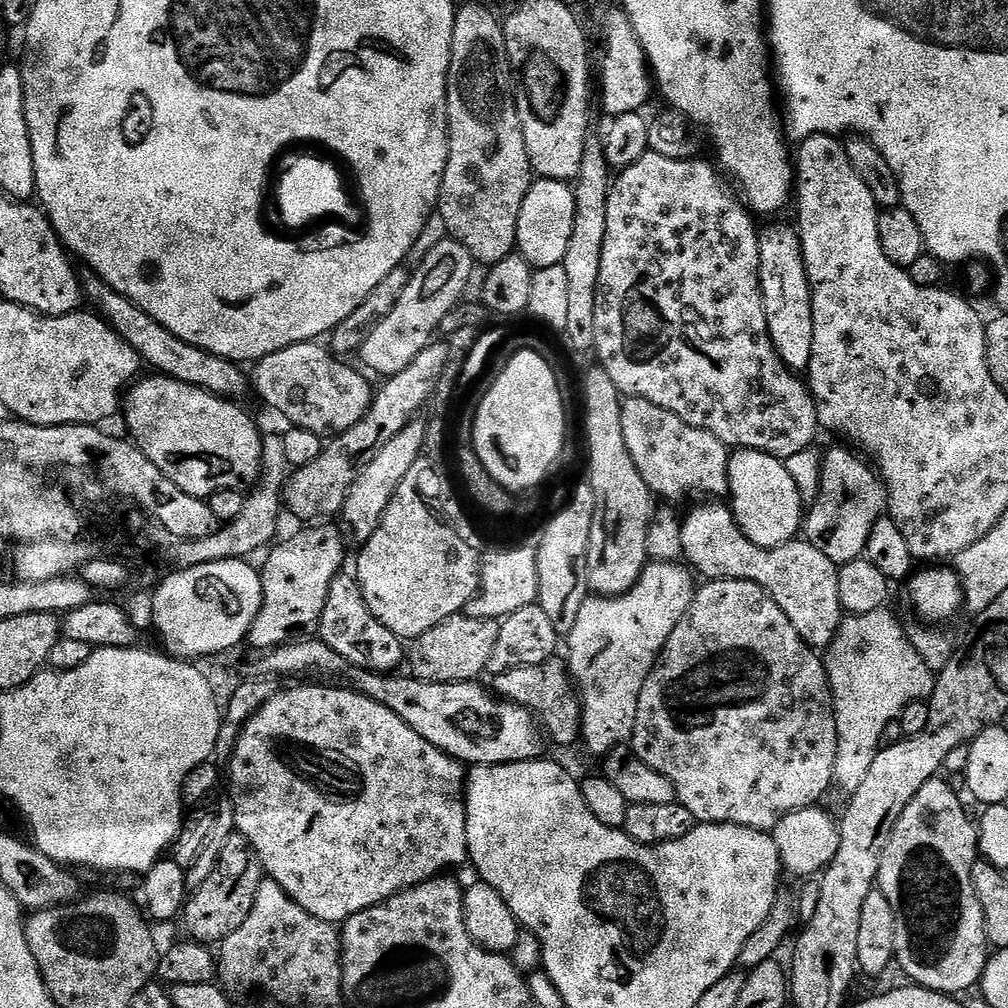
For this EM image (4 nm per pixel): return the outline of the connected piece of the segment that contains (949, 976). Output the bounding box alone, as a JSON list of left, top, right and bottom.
[878,778,990,994]

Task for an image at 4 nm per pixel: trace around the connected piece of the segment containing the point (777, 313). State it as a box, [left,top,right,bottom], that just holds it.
[760,223,814,374]

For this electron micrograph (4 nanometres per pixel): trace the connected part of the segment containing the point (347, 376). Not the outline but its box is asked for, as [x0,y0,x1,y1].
[254,342,374,438]

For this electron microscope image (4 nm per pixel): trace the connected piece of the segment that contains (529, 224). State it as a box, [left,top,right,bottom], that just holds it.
[516,179,576,270]

